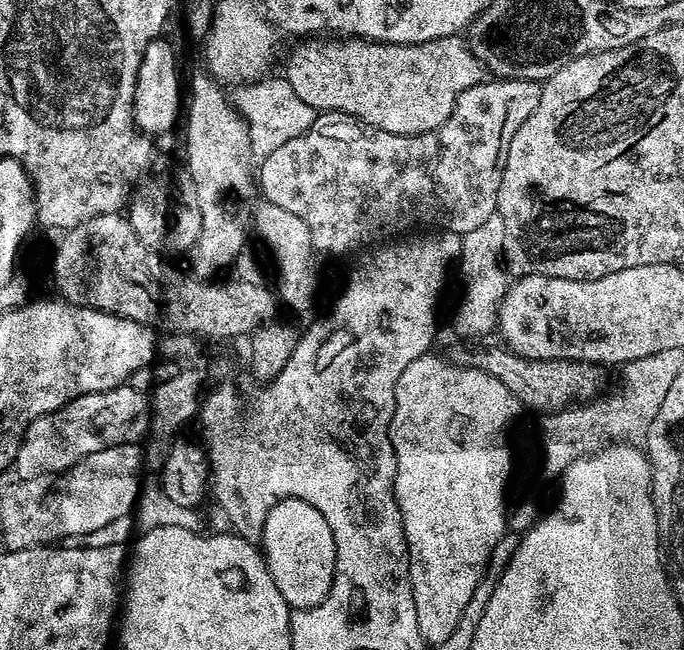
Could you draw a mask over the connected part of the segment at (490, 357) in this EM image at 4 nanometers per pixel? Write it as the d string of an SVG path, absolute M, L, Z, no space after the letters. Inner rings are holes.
M497 345L476 348L458 346L448 353L448 358L461 368L480 369L498 378L525 409L530 408L536 414L559 412L574 401L590 400L601 393L603 369L599 365L576 360L528 360L503 345Z

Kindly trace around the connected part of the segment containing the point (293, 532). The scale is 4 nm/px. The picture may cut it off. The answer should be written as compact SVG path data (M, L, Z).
M293 496L273 503L263 522L260 548L274 586L291 609L313 608L328 597L337 551L326 518L310 503Z

